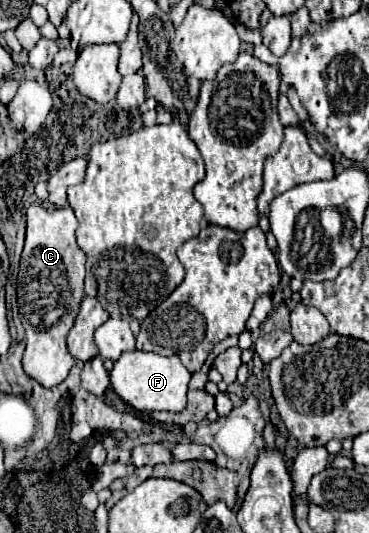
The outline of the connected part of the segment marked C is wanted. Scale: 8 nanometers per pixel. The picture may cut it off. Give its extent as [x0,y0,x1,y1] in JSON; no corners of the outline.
[17,202,85,388]

